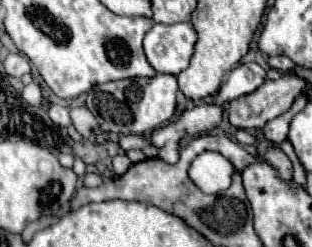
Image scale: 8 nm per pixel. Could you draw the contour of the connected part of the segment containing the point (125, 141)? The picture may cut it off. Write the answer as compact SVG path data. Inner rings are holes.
M120 135L118 137L118 143L124 151L130 151L130 149L142 149L148 157L156 157L156 149L146 141L146 137L142 135Z

